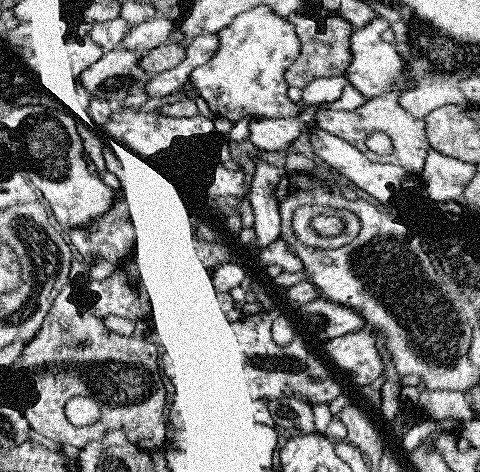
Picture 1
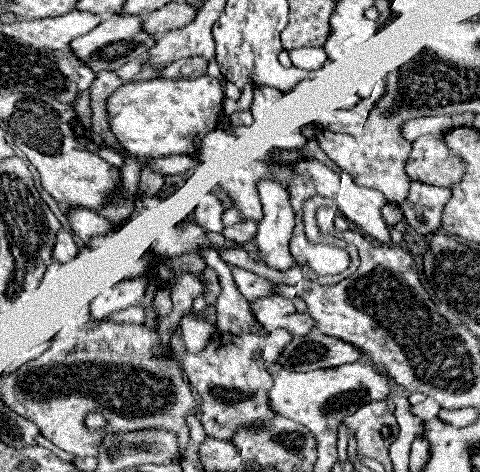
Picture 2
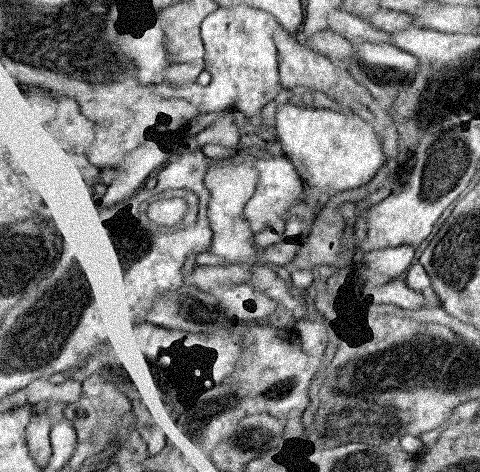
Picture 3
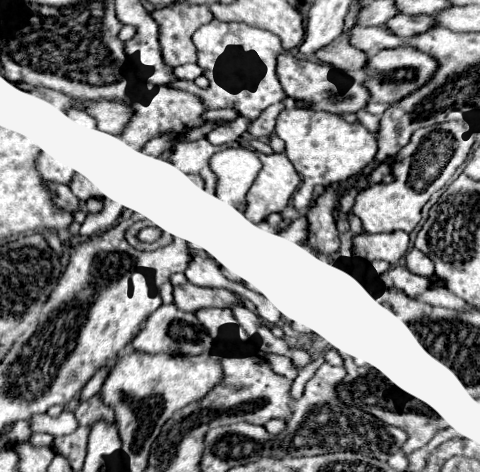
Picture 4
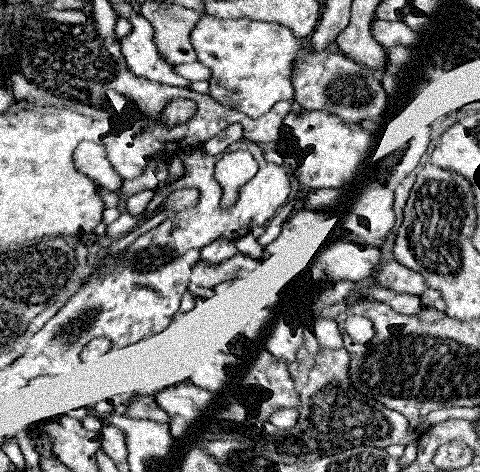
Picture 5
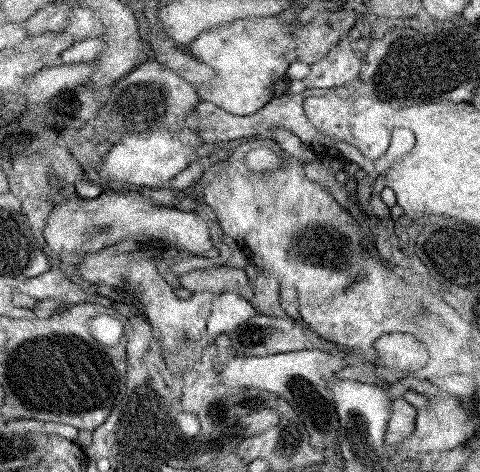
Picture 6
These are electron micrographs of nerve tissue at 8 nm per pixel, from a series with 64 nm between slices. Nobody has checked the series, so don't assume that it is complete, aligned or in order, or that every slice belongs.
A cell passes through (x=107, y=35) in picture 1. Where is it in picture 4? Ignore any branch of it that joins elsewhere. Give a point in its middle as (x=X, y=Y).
(x=407, y=27)

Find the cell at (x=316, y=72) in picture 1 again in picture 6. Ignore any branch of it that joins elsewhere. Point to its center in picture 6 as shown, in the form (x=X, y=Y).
(x=327, y=28)

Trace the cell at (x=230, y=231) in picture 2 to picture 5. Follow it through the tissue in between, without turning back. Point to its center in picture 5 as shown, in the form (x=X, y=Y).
(x=248, y=245)

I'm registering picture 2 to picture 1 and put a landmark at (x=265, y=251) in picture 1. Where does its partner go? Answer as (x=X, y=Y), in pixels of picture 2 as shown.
(x=277, y=242)

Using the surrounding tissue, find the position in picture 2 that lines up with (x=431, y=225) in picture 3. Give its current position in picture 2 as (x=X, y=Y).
(x=47, y=182)

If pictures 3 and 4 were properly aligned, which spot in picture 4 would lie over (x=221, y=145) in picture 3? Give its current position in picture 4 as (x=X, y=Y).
(x=224, y=137)

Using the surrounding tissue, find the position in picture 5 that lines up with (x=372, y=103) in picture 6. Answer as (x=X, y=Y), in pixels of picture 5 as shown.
(x=115, y=88)

